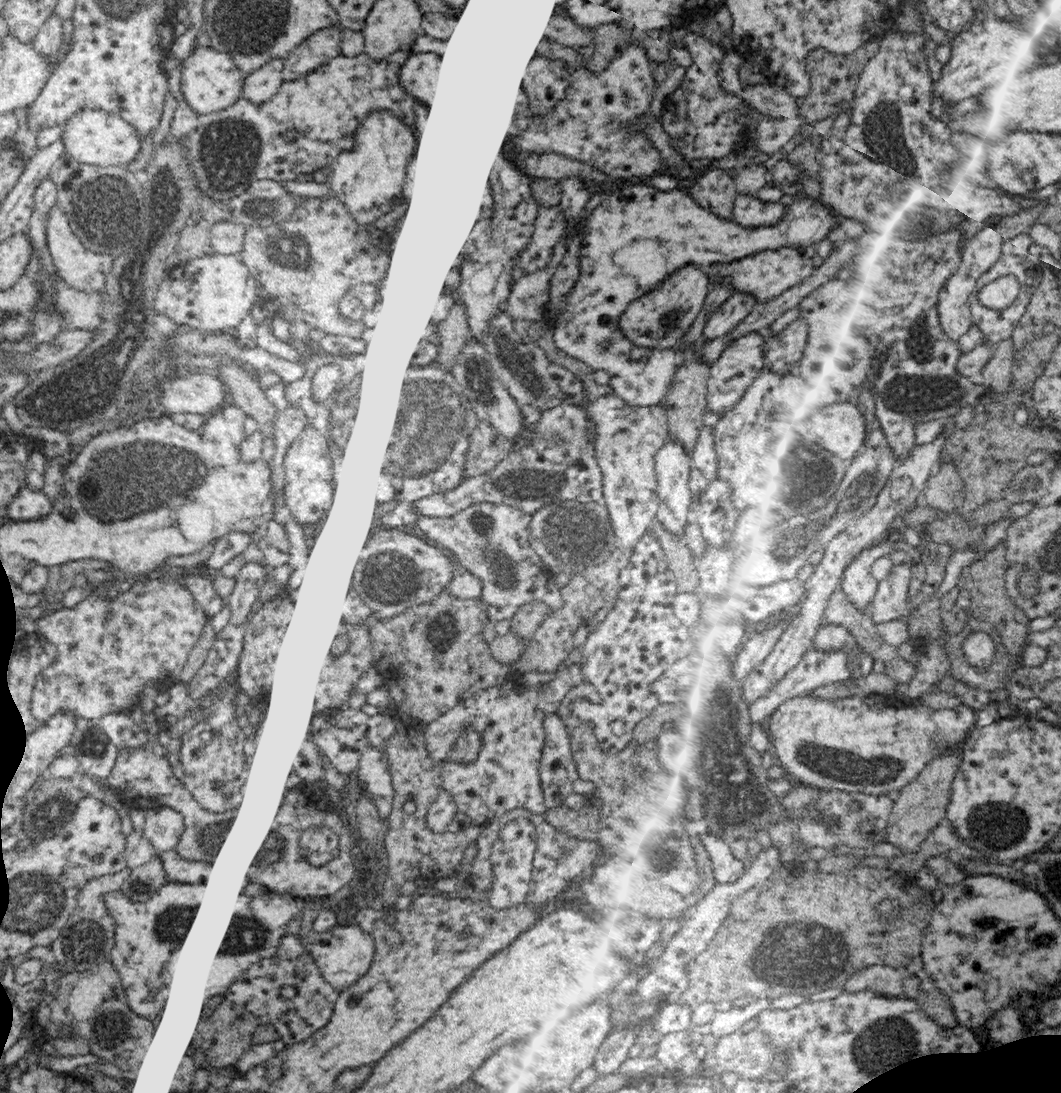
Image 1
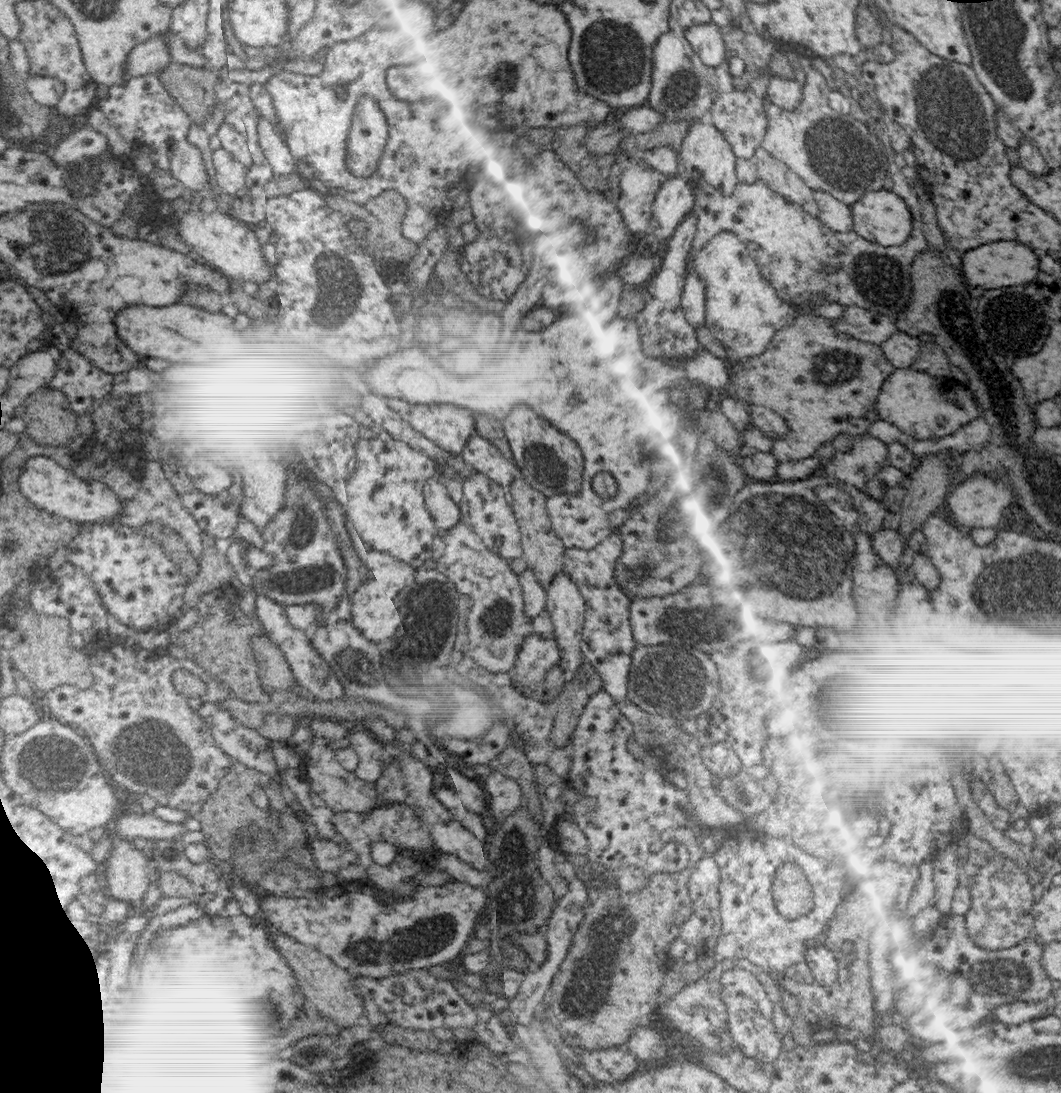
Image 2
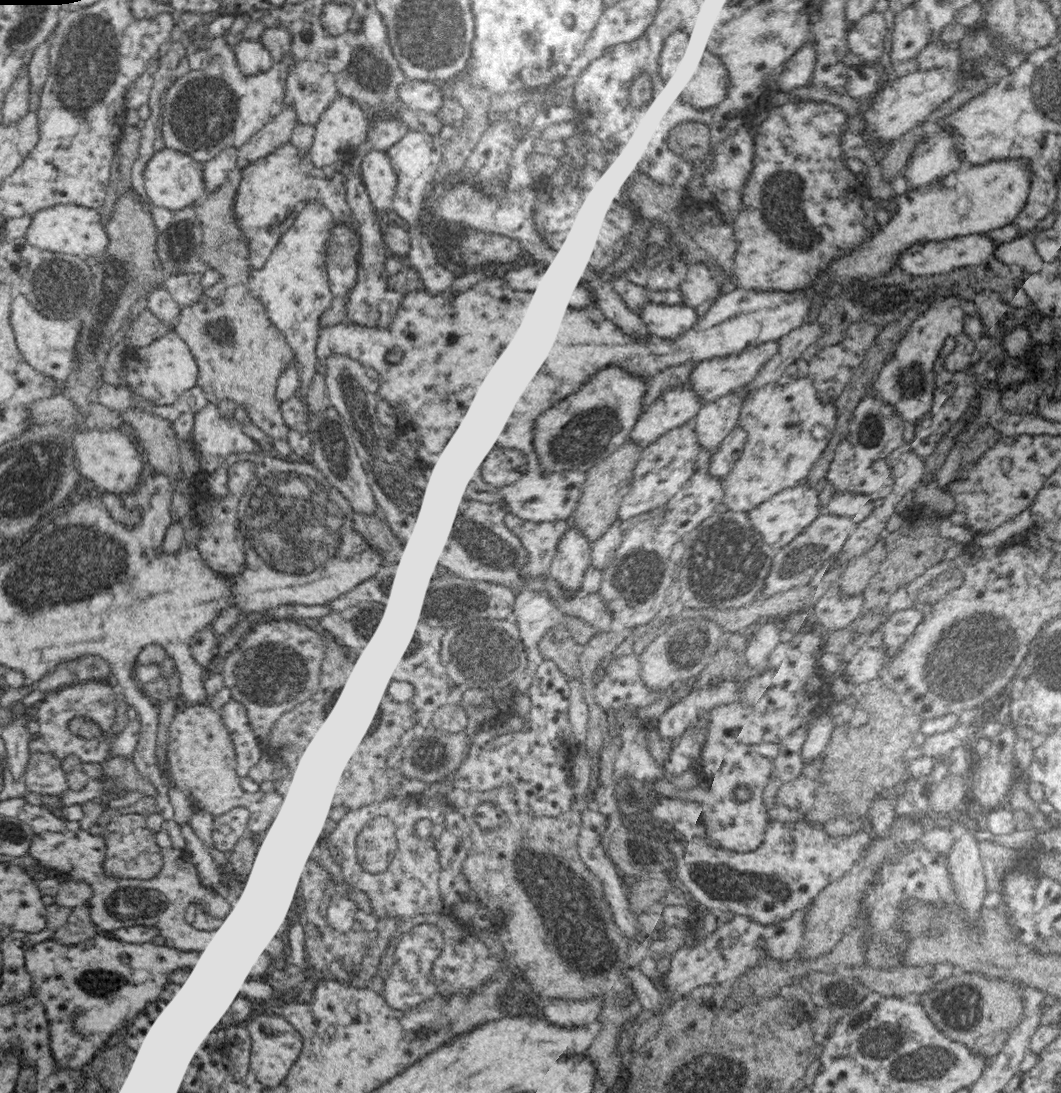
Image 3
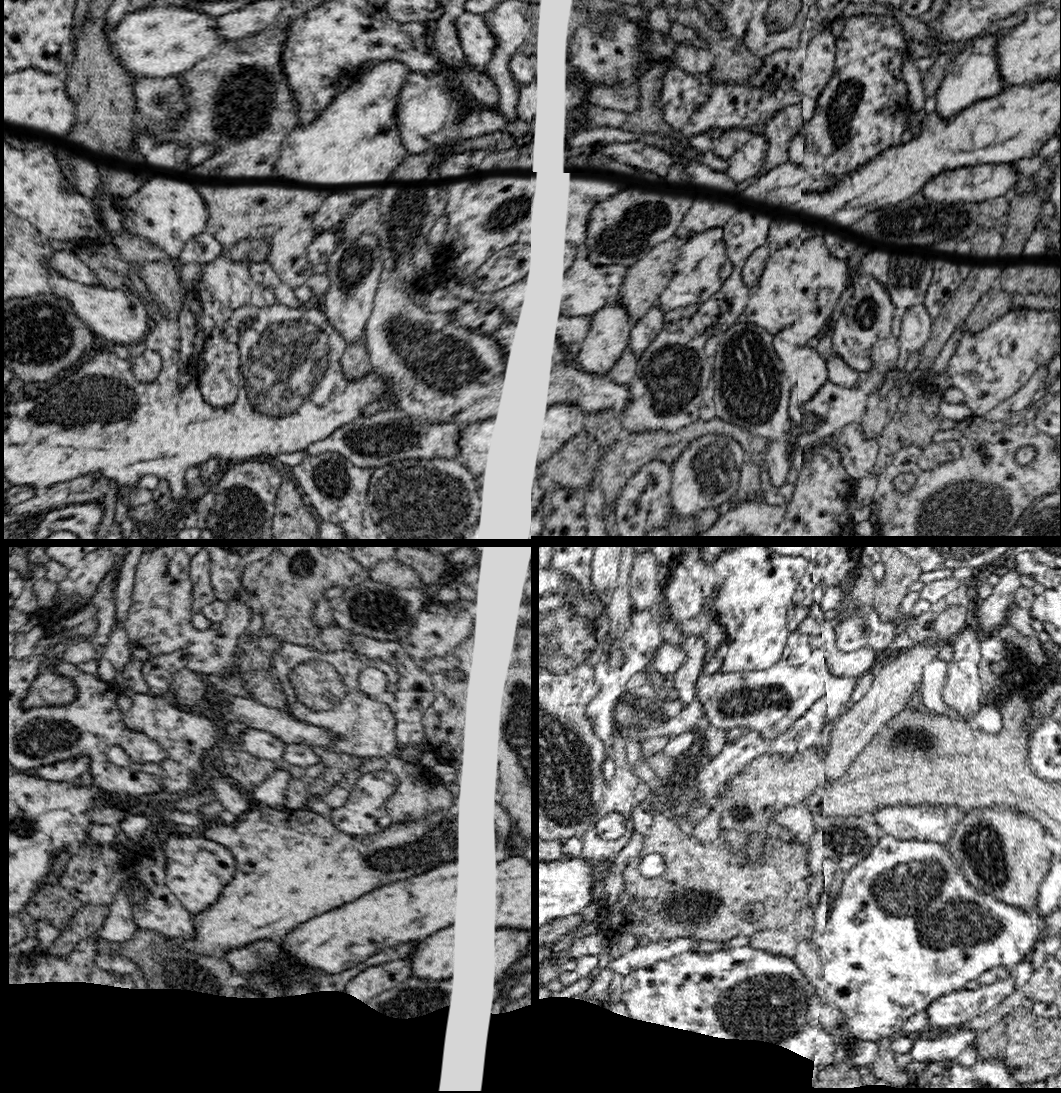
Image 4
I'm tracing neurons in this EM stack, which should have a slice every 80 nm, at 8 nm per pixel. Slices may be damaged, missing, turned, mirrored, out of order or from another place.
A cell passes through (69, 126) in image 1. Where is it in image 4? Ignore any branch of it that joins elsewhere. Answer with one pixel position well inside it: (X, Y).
(35, 102)

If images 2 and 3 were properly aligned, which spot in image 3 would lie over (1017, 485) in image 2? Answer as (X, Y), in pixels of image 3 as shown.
(81, 452)

